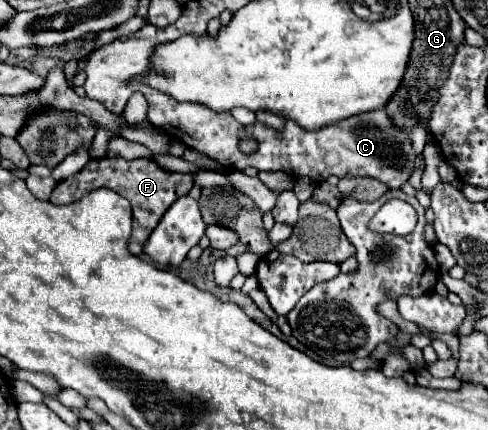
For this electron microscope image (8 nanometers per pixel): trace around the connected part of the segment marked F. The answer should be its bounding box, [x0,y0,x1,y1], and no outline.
[50,158,192,256]

